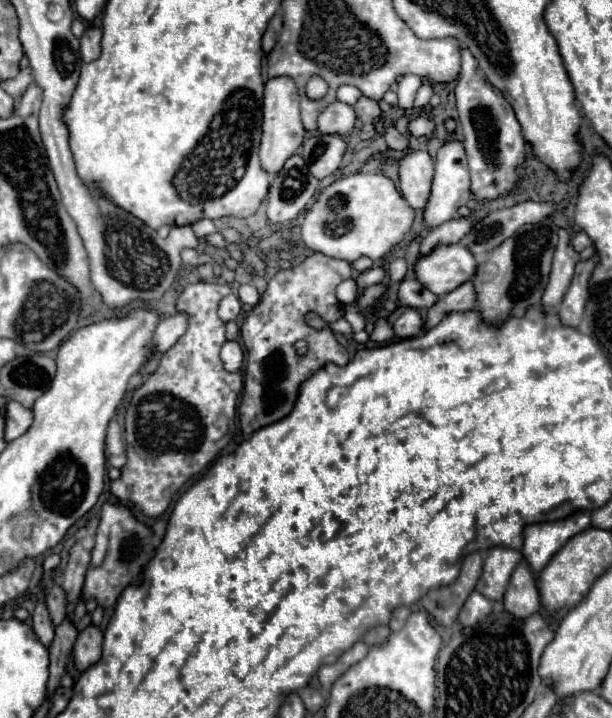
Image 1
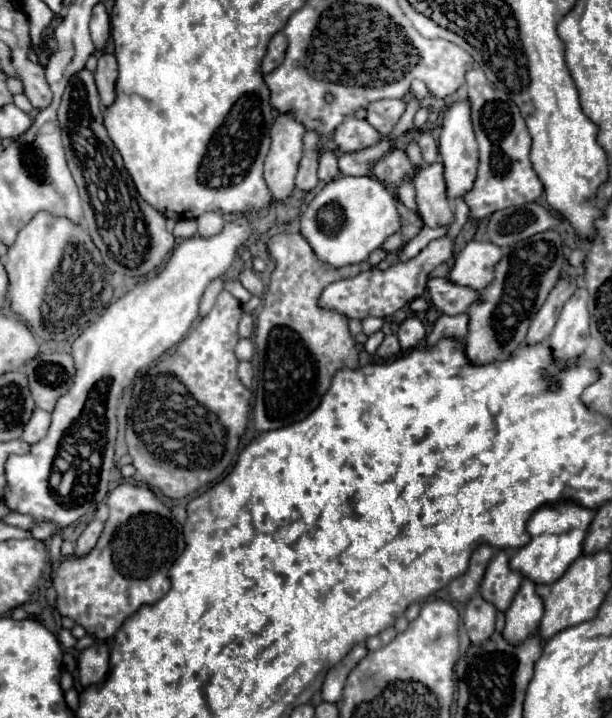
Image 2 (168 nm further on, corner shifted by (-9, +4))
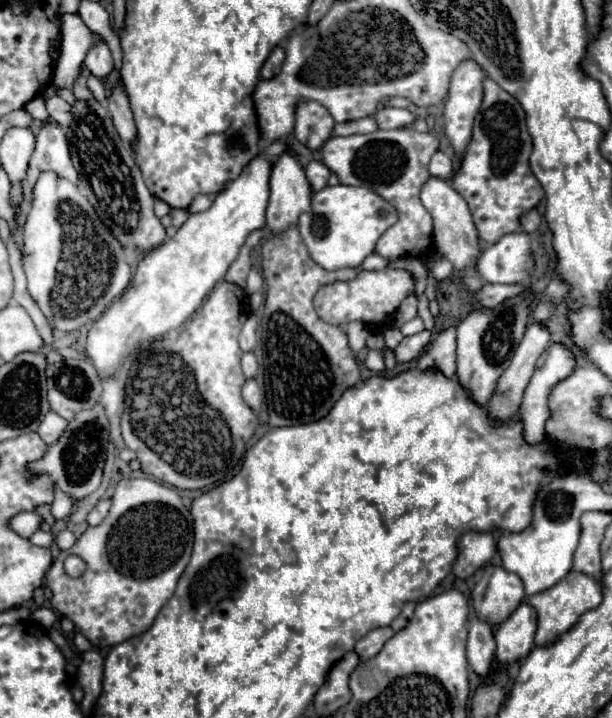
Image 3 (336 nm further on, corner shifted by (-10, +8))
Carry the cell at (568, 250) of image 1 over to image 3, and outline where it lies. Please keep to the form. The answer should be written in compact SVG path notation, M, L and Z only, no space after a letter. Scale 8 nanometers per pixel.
M531 322L527 326L527 332L525 332L525 338L523 342L519 344L519 348L515 350L515 356L511 358L511 366L503 372L503 376L499 378L499 384L497 384L497 390L495 394L491 396L491 402L489 402L489 414L495 416L497 420L503 420L503 422L509 422L515 412L519 410L519 404L521 404L521 398L523 398L523 392L533 376L533 370L535 370L535 362L537 358L545 352L545 348L551 344L551 334L549 334L549 328L541 322Z

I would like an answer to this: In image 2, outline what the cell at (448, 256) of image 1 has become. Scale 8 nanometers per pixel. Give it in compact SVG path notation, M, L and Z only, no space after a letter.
M468 242L456 256L450 280L474 290L484 290L494 280L494 268L502 258L502 250L492 242Z

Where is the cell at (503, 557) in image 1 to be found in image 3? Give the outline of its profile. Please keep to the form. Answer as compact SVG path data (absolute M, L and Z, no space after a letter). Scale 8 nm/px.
M487 564L475 575L472 602L481 620L501 624L525 598L523 582L517 574L507 572L503 566Z

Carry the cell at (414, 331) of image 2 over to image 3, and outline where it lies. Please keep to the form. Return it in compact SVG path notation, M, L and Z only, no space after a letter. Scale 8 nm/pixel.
M423 330L423 332L413 334L413 336L405 336L401 340L401 344L395 348L397 362L411 362L411 360L415 360L425 350L429 340L431 340L431 332L429 330Z

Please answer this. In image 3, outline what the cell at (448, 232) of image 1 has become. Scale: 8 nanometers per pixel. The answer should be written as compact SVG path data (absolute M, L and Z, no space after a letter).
M383 268L379 272L361 270L355 280L321 286L313 298L313 304L319 318L335 326L345 326L347 322L353 322L353 320L361 320L367 326L379 326L379 324L387 326L391 324L399 304L413 292L415 292L413 274L403 268Z

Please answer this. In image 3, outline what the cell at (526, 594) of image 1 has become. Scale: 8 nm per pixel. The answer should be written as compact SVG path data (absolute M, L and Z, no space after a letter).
M523 600L519 608L499 624L495 634L497 640L497 658L505 664L513 664L519 658L525 658L533 648L533 638L537 630L537 612Z

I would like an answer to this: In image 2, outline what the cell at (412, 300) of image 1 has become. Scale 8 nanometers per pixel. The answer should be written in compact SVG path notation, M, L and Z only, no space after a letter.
M430 278L428 280L428 292L432 302L436 304L438 310L444 314L462 314L468 312L472 302L480 302L480 292L458 286L446 278Z

